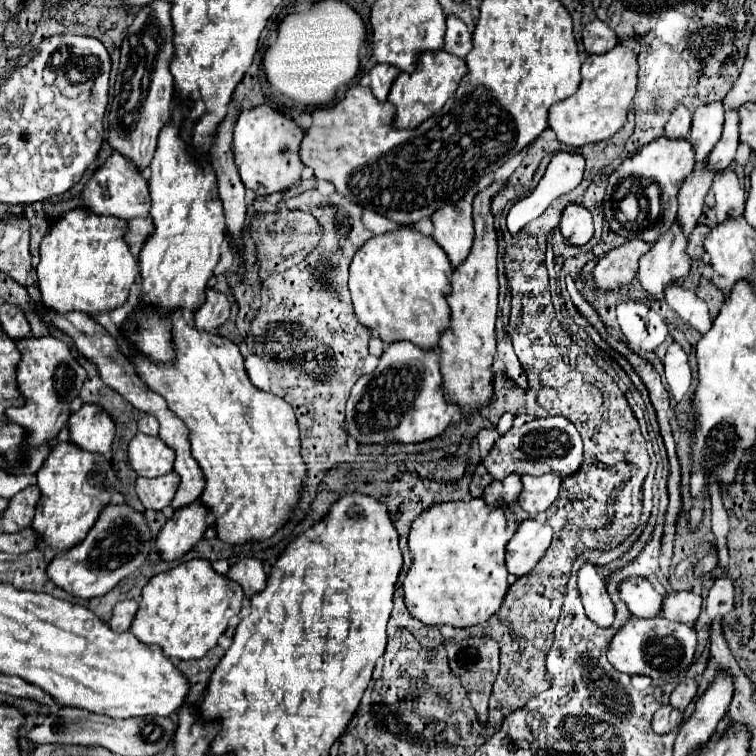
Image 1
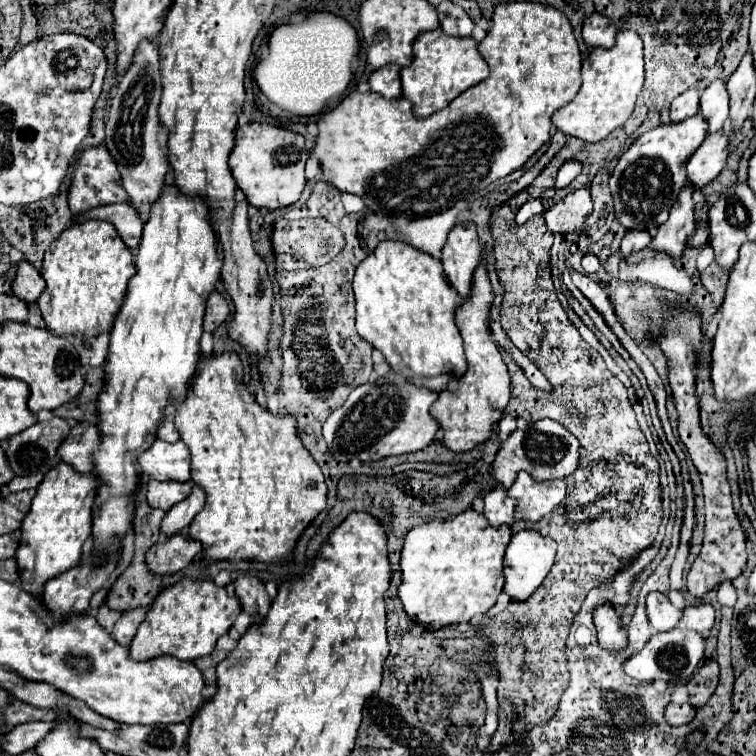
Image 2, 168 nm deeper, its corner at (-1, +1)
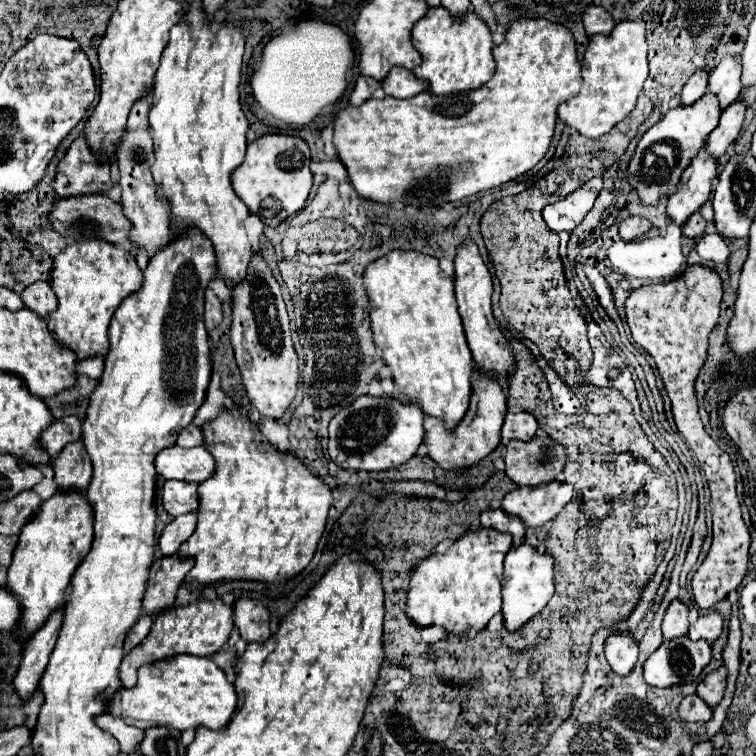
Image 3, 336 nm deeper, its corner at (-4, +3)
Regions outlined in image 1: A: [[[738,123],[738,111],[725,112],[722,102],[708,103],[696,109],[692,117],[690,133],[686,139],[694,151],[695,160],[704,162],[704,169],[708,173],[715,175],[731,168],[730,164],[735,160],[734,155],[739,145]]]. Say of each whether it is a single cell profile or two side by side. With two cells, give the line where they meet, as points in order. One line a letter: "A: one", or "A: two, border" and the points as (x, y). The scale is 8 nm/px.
A: two, border (725, 112), (720, 137), (704, 161)

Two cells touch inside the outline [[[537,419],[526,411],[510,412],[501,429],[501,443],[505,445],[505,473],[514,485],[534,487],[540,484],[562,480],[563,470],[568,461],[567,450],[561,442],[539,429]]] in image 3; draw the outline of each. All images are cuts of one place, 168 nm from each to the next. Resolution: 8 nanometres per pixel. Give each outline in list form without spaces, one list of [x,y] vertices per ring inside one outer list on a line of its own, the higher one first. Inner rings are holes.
[[[526,411],[510,412],[504,419],[501,429],[501,443],[507,445],[511,440],[531,440],[539,431],[537,419]]]
[[[539,429],[531,440],[511,440],[505,445],[505,473],[514,485],[534,487],[540,484],[562,480],[563,470],[568,461],[567,450],[561,442],[555,440]]]

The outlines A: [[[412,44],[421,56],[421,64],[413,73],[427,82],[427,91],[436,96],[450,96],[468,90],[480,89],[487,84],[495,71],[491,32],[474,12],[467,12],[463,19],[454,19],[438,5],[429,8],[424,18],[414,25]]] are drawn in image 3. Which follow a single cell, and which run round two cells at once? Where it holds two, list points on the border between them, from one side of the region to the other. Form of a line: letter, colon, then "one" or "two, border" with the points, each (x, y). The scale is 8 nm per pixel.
A: one

